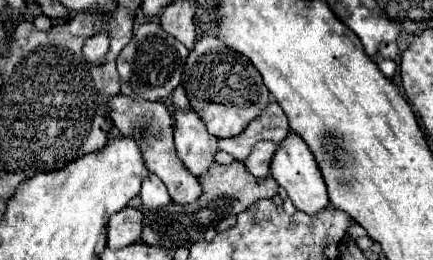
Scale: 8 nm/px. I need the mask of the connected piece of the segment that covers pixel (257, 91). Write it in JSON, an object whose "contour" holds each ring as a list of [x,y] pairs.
{"contour":[[[202,36],[196,42],[182,74],[182,86],[194,106],[194,112],[198,112],[208,132],[216,138],[232,138],[242,134],[246,124],[250,124],[270,104],[270,92],[258,70],[248,58],[222,44],[216,36]]]}

